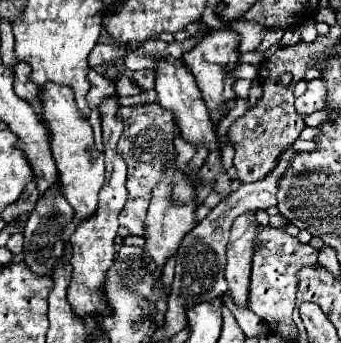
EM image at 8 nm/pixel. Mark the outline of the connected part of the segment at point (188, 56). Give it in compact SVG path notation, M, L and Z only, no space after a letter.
M211 29L209 35L205 37L205 41L197 43L189 53L185 53L183 57L183 63L185 67L193 73L195 81L197 81L197 87L201 89L201 95L203 95L203 101L209 109L209 115L213 119L213 123L219 123L219 119L223 117L223 113L219 111L219 105L227 99L235 99L237 95L233 93L233 83L235 79L227 77L227 71L233 69L237 65L237 47L239 47L239 35L235 31L215 31Z

